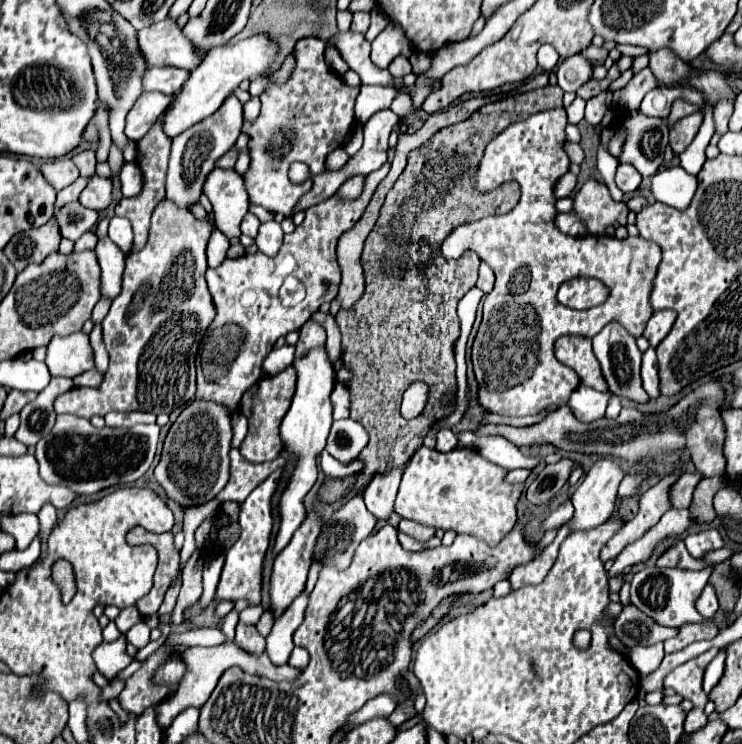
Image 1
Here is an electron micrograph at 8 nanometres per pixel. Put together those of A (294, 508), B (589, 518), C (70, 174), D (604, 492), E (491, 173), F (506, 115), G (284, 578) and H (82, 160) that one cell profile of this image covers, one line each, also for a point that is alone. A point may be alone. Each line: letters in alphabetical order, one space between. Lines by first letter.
A
B D
C
E
F
G
H

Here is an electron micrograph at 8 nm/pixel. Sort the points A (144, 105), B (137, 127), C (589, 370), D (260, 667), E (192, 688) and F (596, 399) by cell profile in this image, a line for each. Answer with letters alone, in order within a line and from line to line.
A B
C
D E
F

